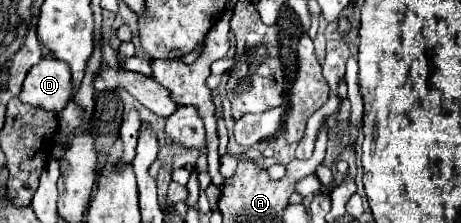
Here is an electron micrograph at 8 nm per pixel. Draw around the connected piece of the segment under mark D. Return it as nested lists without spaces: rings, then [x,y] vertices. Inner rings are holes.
[[[42,58],[40,64],[30,68],[18,98],[24,104],[58,114],[70,100],[70,94],[72,84],[68,64],[54,58]]]

